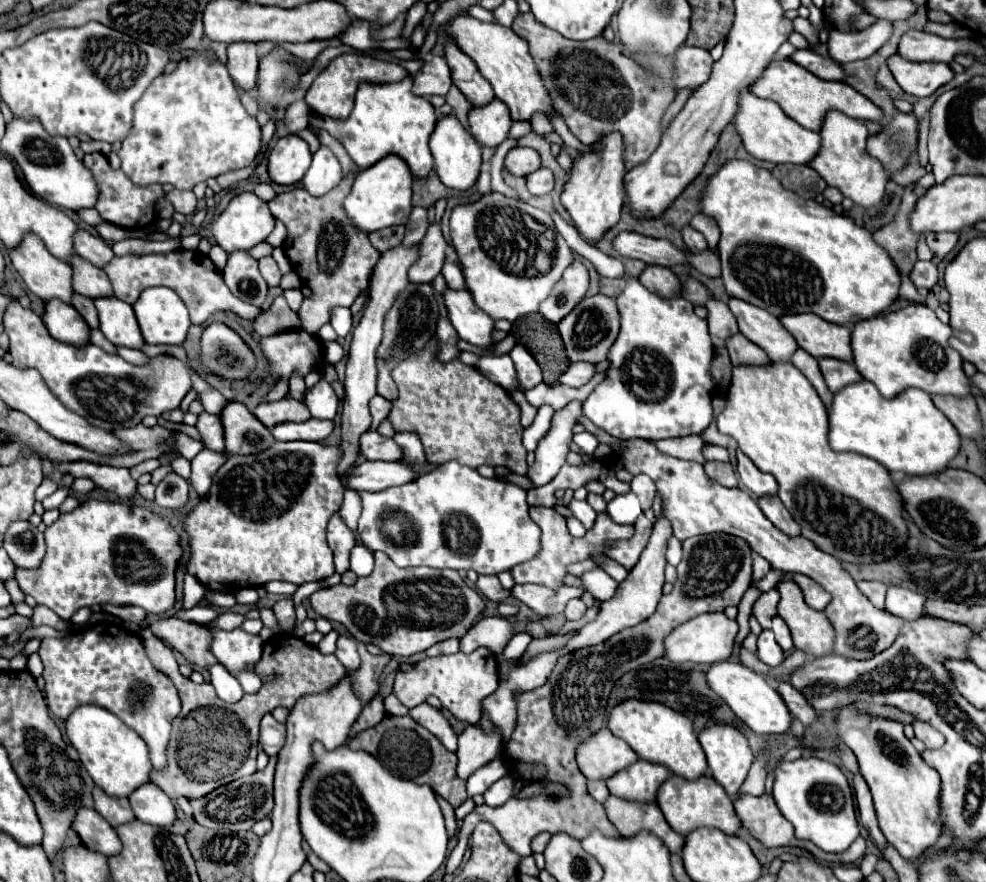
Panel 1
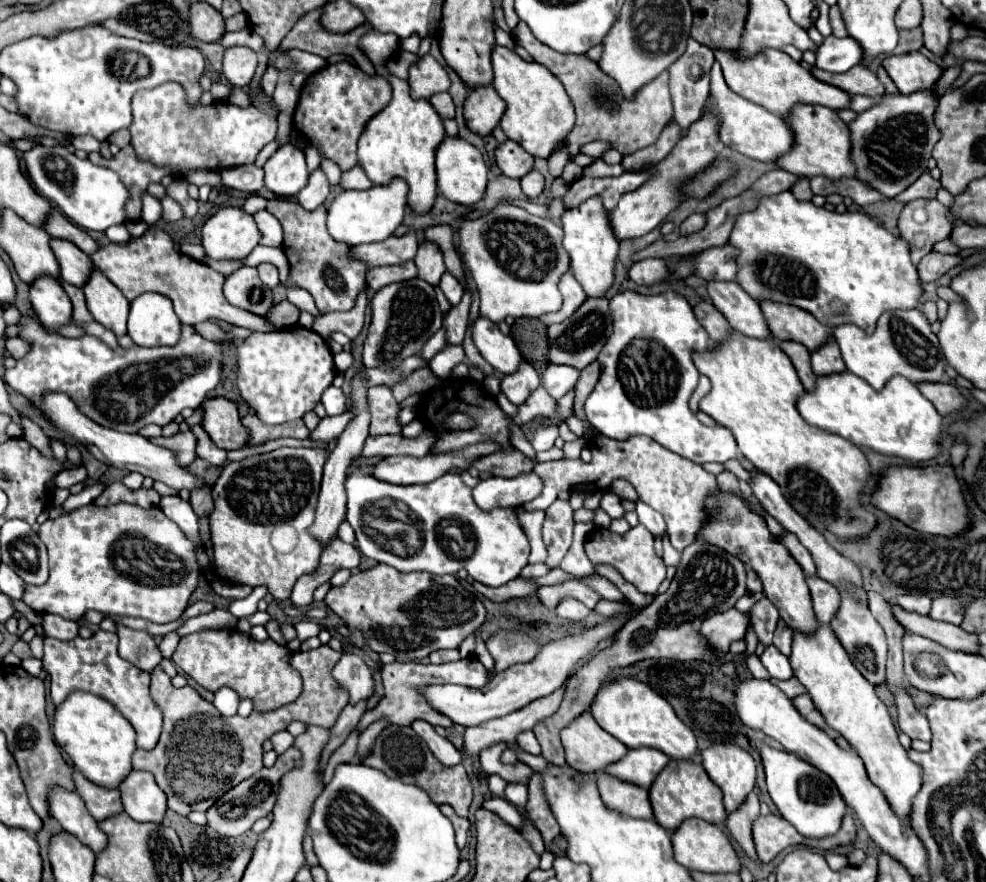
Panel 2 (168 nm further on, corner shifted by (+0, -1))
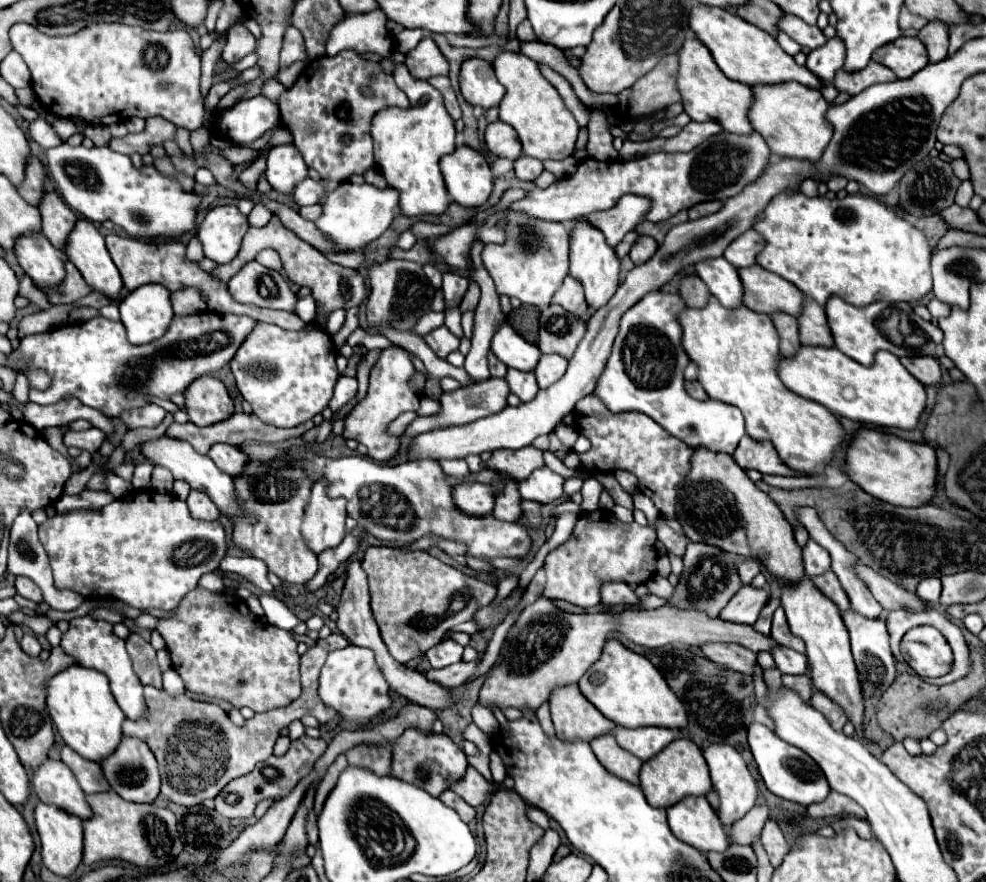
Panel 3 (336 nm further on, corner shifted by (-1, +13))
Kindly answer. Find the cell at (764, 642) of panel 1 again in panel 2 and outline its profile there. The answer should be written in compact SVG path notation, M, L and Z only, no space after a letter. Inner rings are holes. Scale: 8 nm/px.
M770 645L764 655L760 657L762 665L768 669L768 673L774 677L774 679L790 679L794 677L794 671L790 667L790 661L786 655L782 655L774 645Z

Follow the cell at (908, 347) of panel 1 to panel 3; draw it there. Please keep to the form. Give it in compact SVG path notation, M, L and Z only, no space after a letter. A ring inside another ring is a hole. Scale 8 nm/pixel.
M833 297L827 303L825 311L827 311L829 327L831 327L831 333L835 339L835 347L867 367L875 363L877 351L889 351L897 357L935 355L935 347L941 343L941 337L943 337L943 333L937 325L921 319L913 311L913 307L905 301L901 301L901 303L879 301L865 309L857 309L855 305L849 305L849 303L841 301L839 297Z

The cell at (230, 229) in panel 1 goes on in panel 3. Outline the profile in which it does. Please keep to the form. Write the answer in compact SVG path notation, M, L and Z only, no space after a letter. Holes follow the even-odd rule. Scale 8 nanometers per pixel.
M219 205L205 215L197 239L203 243L205 257L223 265L237 255L249 227L249 217L237 205Z

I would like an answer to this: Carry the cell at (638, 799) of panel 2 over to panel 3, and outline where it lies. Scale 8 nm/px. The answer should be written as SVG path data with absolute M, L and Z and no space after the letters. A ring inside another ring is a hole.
M613 735L593 739L591 749L593 749L595 757L599 759L599 763L611 775L615 775L631 785L639 785L639 773L641 773L643 761L637 761L637 757L633 757L631 753L621 751Z

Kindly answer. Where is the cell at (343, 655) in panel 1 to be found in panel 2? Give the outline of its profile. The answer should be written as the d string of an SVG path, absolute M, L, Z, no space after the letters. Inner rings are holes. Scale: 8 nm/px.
M342 655L342 659L332 669L332 677L348 693L350 705L368 701L374 693L372 671L358 655Z

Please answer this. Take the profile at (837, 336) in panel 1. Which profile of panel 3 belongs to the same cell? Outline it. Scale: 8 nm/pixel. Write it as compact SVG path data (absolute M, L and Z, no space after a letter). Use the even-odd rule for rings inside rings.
M759 265L739 269L745 285L745 303L755 313L773 315L777 311L799 317L805 305L805 295L789 281L761 269Z

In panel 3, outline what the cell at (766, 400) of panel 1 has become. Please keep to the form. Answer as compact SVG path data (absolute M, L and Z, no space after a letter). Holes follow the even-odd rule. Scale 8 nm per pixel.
M715 297L709 299L705 309L685 309L679 313L679 323L683 327L683 347L691 361L699 365L699 383L711 399L719 399L723 403L735 405L741 409L745 417L745 431L755 441L771 441L777 449L781 461L793 469L803 471L805 475L821 475L821 469L833 461L837 447L845 439L845 429L829 409L821 409L821 405L813 405L813 401L801 401L801 397L793 397L789 389L785 389L779 379L779 333L769 315L753 313L751 309L725 309Z

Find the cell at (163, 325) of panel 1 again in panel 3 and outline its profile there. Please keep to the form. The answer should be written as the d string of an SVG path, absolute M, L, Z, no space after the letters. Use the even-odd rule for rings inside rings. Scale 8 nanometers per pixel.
M155 283L141 285L119 303L119 311L129 341L135 345L149 343L165 335L173 321L171 291Z

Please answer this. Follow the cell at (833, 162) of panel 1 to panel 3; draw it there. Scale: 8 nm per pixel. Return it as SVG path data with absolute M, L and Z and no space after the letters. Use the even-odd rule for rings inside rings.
M789 81L773 87L753 87L753 93L755 103L749 111L749 121L753 123L753 129L767 141L771 155L819 161L833 137L833 125L827 121L829 103L823 99L821 91Z

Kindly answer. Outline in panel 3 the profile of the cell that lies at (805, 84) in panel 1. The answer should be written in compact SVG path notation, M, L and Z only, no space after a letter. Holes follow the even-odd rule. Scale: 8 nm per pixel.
M705 5L693 7L689 25L691 25L693 33L697 35L697 39L707 45L707 49L711 51L719 69L733 81L745 83L749 87L779 85L779 83L787 83L787 81L797 81L797 83L813 87L813 89L823 87L819 77L815 73L811 73L805 65L797 65L795 59L779 47L777 39L771 33L765 33L763 29L743 21L741 17L729 13L721 7L705 7Z

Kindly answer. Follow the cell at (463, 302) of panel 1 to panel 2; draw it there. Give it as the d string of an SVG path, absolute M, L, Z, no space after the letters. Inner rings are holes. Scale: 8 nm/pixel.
M478 317L472 325L472 339L480 355L494 367L494 371L512 375L524 361L510 335L504 335L496 323L486 317Z

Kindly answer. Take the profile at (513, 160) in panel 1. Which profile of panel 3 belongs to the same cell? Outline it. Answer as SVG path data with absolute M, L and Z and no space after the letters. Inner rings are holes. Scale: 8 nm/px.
M503 121L491 123L487 127L485 143L487 143L487 149L491 153L495 153L497 157L507 157L511 161L521 157L521 143L519 143L517 133Z

